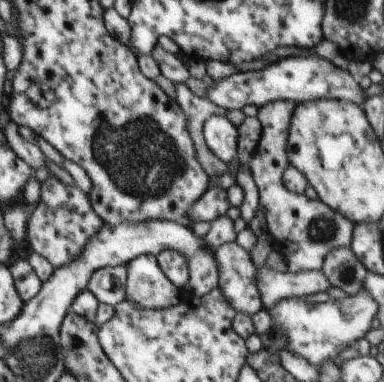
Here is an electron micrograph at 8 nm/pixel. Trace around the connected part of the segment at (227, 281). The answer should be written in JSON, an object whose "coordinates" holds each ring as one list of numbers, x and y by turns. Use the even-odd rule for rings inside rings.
{"coordinates":[[237,243,221,244,214,251,219,267,218,287,237,313,252,317,263,308,252,257,244,253]]}

